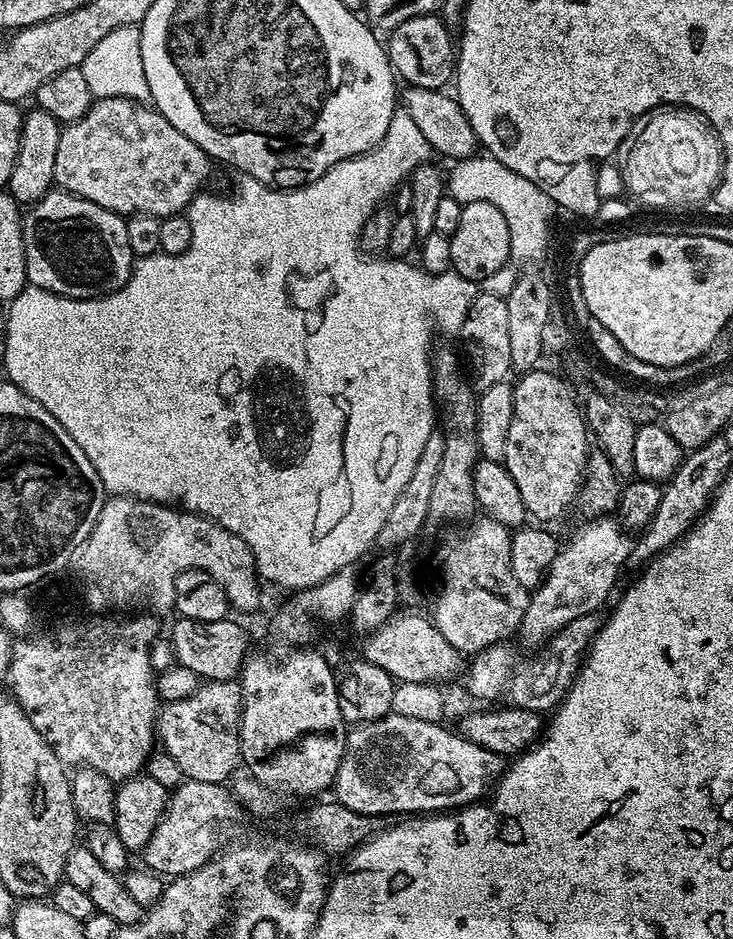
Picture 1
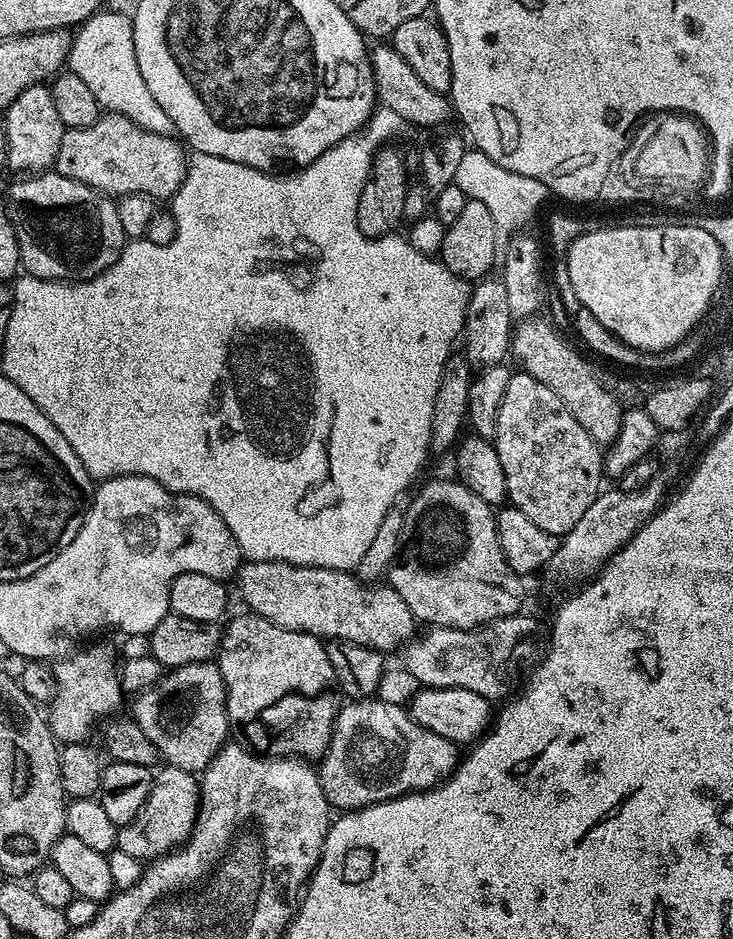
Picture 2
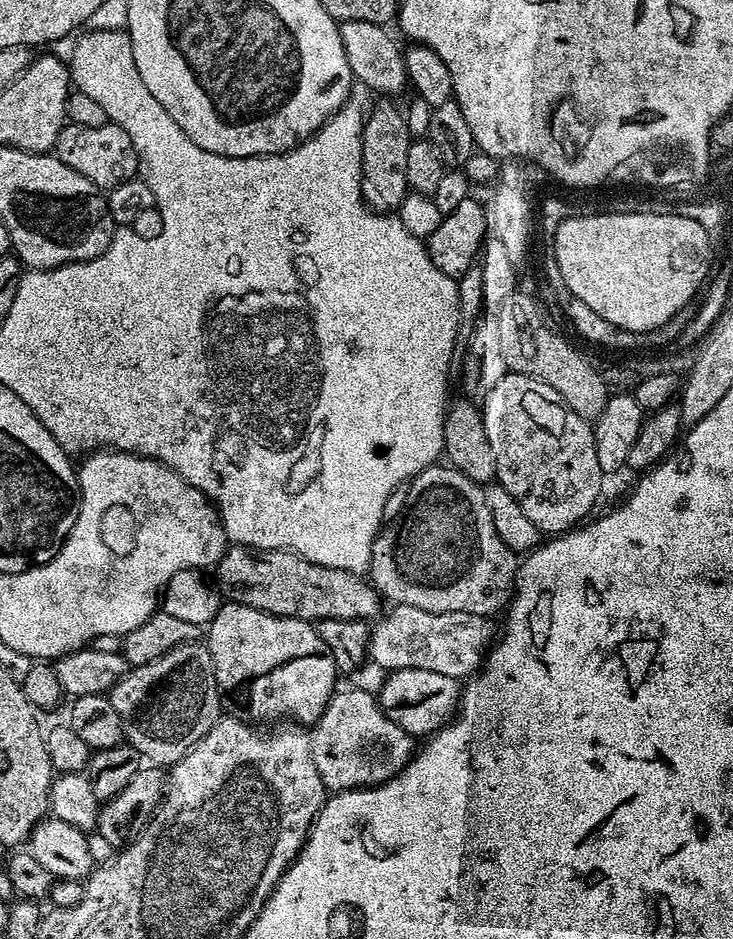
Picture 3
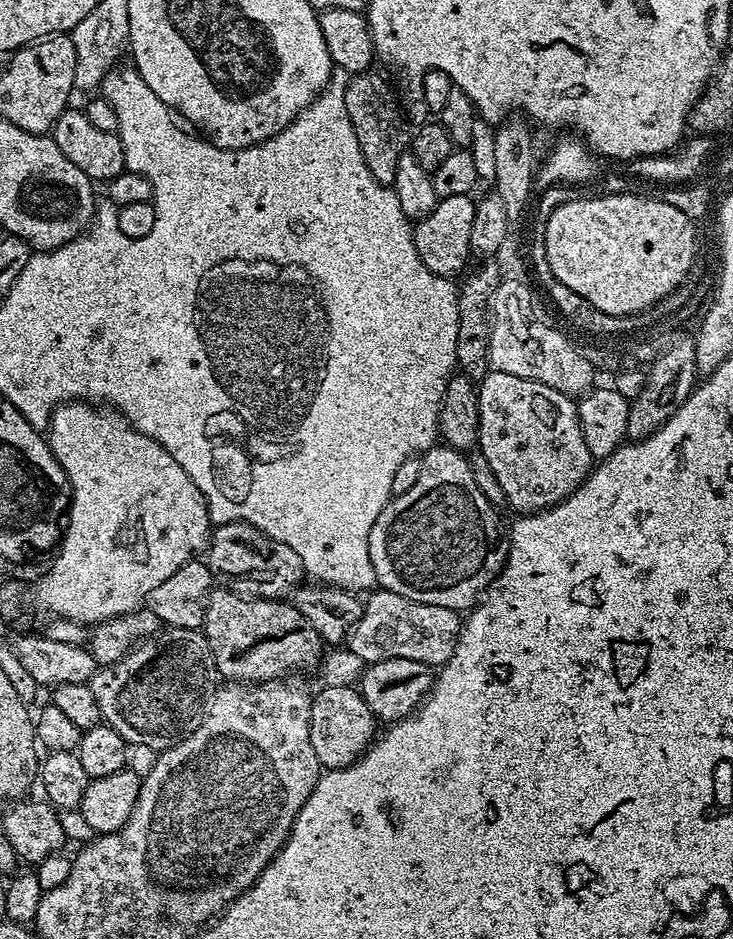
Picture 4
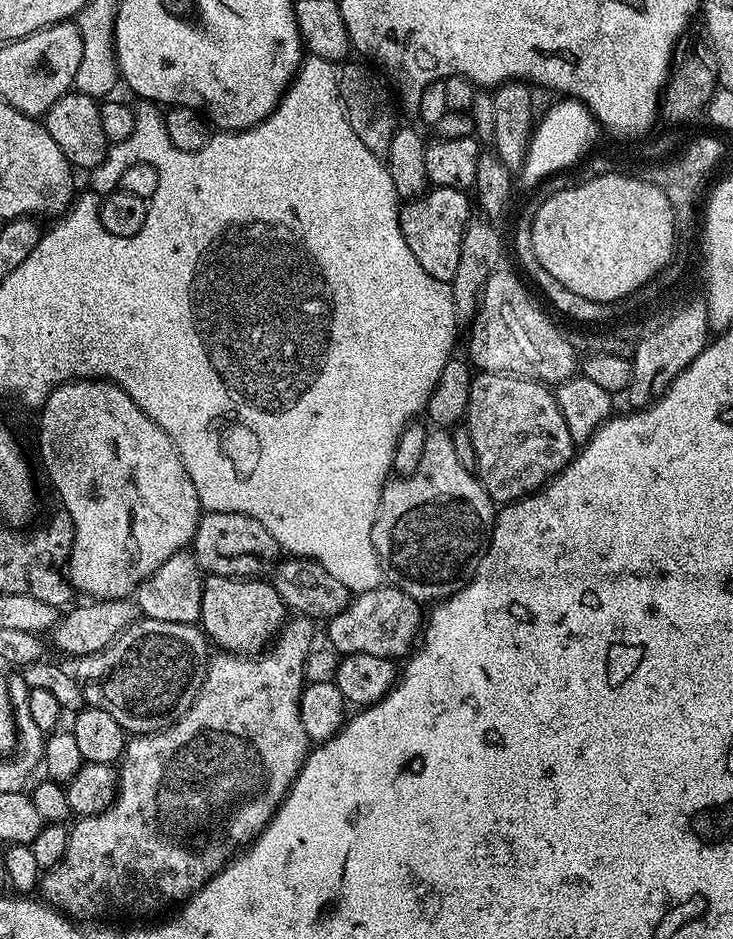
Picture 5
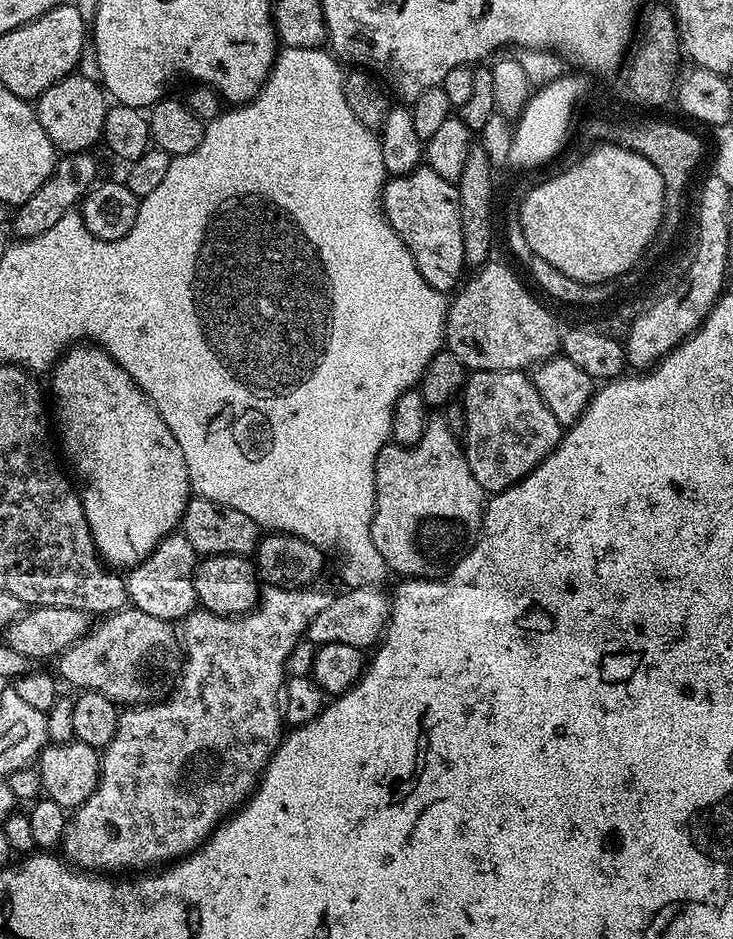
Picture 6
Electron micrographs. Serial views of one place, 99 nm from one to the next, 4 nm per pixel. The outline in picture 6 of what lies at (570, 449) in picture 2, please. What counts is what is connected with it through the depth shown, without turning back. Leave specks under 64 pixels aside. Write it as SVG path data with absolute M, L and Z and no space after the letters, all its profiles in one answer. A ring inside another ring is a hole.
M527 371L472 372L465 379L462 401L466 418L464 457L468 459L470 474L474 474L485 493L495 494L516 484L560 445L562 425L550 414L550 406L542 402L542 394L538 394Z

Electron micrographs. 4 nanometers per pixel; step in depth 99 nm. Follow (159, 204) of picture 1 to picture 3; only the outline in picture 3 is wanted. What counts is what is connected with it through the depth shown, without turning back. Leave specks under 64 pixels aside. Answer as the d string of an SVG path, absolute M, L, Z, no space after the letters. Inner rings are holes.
M111 122L93 128L65 123L58 134L54 155L66 162L70 170L78 170L82 178L90 178L90 182L100 190L113 188L123 180L131 180L138 172L138 154L132 149L126 130Z

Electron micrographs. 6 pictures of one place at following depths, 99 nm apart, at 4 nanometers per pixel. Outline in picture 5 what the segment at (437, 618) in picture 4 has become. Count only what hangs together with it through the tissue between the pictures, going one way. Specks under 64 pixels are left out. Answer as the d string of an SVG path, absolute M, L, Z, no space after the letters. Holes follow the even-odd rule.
M381 586L357 592L348 601L347 608L327 621L327 643L336 654L378 654L378 658L387 660L397 658L396 656L407 657L422 632L420 608L417 600L401 588Z

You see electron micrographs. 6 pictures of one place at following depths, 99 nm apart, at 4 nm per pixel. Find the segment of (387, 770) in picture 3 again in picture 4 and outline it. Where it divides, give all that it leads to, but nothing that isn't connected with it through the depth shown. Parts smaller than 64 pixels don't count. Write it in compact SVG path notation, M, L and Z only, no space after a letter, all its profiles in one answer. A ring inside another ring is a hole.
M324 686L320 690L312 696L310 746L314 746L314 754L318 754L321 769L345 768L372 745L378 732L378 721L355 687Z

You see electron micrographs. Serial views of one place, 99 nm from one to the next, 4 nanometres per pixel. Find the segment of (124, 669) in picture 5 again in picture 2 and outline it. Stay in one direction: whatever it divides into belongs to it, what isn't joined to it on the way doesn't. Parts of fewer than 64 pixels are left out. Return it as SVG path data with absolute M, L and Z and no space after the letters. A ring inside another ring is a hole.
M194 662L178 666L165 674L152 688L135 697L130 716L142 728L143 734L157 748L159 755L171 767L181 768L193 774L203 773L209 762L218 755L229 739L228 715L226 714L226 686L219 667L212 662Z

